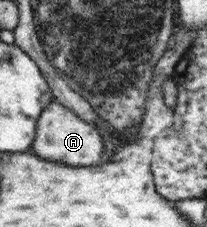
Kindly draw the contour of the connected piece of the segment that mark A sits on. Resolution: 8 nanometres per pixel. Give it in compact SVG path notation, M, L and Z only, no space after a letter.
M51 99L49 111L45 111L45 115L39 117L30 153L40 156L41 159L63 164L63 166L79 168L97 165L101 151L103 151L103 145L101 145L97 127L93 123L85 123L83 119L79 119L69 111L69 108L65 108Z

